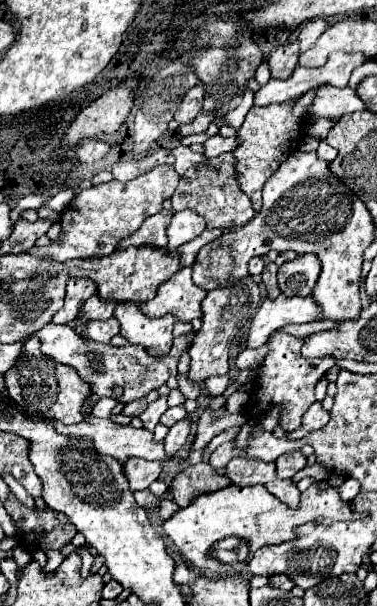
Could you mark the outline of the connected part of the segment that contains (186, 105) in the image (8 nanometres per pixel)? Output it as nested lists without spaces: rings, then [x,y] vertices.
[[[195,85],[181,101],[177,113],[175,113],[175,119],[179,123],[191,123],[199,113],[201,113],[201,107],[203,107],[203,93],[205,93],[205,85]]]

